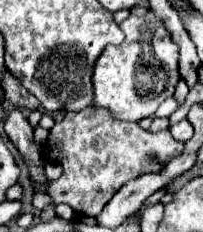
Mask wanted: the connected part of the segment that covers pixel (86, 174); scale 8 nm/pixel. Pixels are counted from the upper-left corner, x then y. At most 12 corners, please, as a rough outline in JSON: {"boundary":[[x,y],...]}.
{"boundary":[[68,112],[42,144],[62,166],[54,204],[96,216],[126,180],[160,172],[182,142]]}

